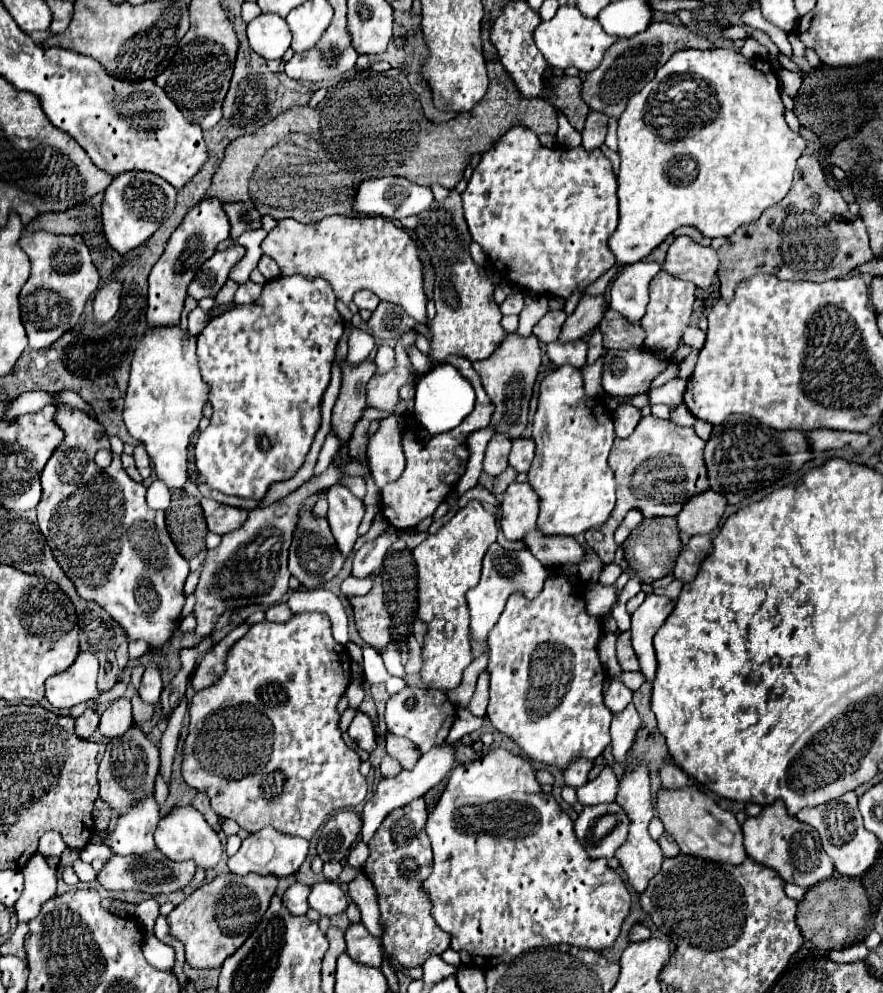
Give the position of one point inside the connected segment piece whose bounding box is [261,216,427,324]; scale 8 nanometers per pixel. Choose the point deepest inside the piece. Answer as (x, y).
(350, 253)

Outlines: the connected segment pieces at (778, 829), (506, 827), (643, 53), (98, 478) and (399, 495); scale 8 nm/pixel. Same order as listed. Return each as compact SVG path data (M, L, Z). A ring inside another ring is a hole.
M773 802L771 806L763 808L763 812L755 818L747 818L743 822L743 834L745 834L745 850L747 856L761 866L773 868L785 882L793 882L801 888L811 888L817 882L831 878L835 872L833 862L821 848L821 840L817 836L817 830L809 824L799 822L795 816L787 814L783 802Z
M495 748L491 752L487 752L483 758L473 760L473 762L465 762L463 766L457 766L447 782L445 792L441 794L437 806L433 808L431 818L427 820L425 832L429 836L431 848L433 848L433 872L431 876L423 882L423 888L431 894L433 900L433 910L431 914L435 916L435 922L449 932L451 938L451 948L459 952L461 962L465 966L479 966L483 970L497 966L501 962L511 962L513 958L517 958L521 952L531 950L531 948L539 948L539 946L553 946L553 944L569 944L569 946L577 946L577 948L591 948L591 950L605 950L609 948L615 938L619 936L621 924L625 920L625 916L631 910L631 896L625 888L623 878L619 876L619 872L611 870L607 866L607 860L603 858L587 858L583 846L579 846L579 840L575 838L575 830L573 830L573 820L569 818L569 814L555 802L555 798L551 794L545 794L539 786L539 782L535 780L535 772L531 768L531 764L521 758L521 756L513 756L511 752L503 750L503 748Z
M651 22L647 30L631 38L619 38L607 50L601 66L587 74L583 82L583 100L589 104L591 110L597 110L605 116L621 116L629 96L639 92L653 78L655 70L663 66L671 58L671 54L681 48L709 50L715 48L715 44L707 36L701 36L699 32L693 32L685 26L671 26L667 22Z
M61 410L57 412L57 424L65 430L67 438L59 450L49 458L41 472L43 496L37 506L37 524L53 550L55 560L63 572L75 584L77 594L83 600L97 602L127 634L129 642L145 640L151 650L163 648L171 636L179 630L181 610L185 606L185 578L189 576L189 562L177 552L167 526L165 512L151 510L145 502L147 486L133 482L121 466L121 458L113 454L111 466L99 470L95 462L83 466L81 460L95 460L95 454L103 448L109 448L107 438L97 438L99 422L89 418L85 412Z
M449 356L445 362L457 366L459 372L473 386L473 390L477 394L475 410L455 430L447 430L447 434L435 434L435 436L429 438L427 444L417 442L417 424L407 420L409 426L403 434L403 452L405 452L405 458L407 458L407 468L401 474L399 480L389 482L387 486L381 488L381 512L389 520L389 524L395 526L397 530L413 528L421 520L425 520L427 516L433 516L437 506L451 492L453 482L457 482L465 472L465 464L467 464L467 458L469 458L469 450L467 450L467 442L465 442L467 434L473 432L473 430L485 428L487 422L489 422L489 416L493 414L493 406L491 406L491 402L489 402L489 398L487 398L487 394L481 386L479 374L473 370L471 362L467 358L461 358L461 356ZM453 476L455 476L455 480L453 480Z

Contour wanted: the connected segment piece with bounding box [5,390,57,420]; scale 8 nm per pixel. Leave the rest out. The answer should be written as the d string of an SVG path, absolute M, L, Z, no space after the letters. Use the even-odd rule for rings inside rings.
M35 390L35 392L25 392L21 394L19 400L15 400L11 404L11 412L5 416L5 420L11 420L15 416L21 416L21 414L27 414L27 412L37 412L41 410L43 406L51 404L53 400L57 398L55 392L43 392L43 390Z

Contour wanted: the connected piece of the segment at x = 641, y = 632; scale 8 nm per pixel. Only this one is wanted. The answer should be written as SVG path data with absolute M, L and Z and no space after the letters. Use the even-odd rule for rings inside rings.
M649 594L645 602L631 614L631 644L639 660L639 672L647 682L655 680L657 658L653 650L653 636L665 618L671 614L675 602L667 596Z

